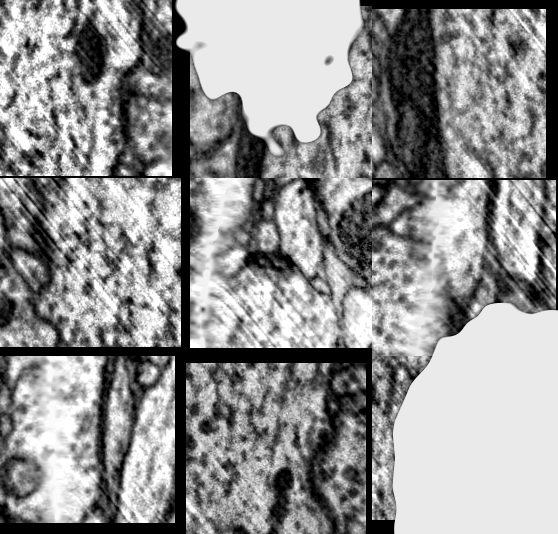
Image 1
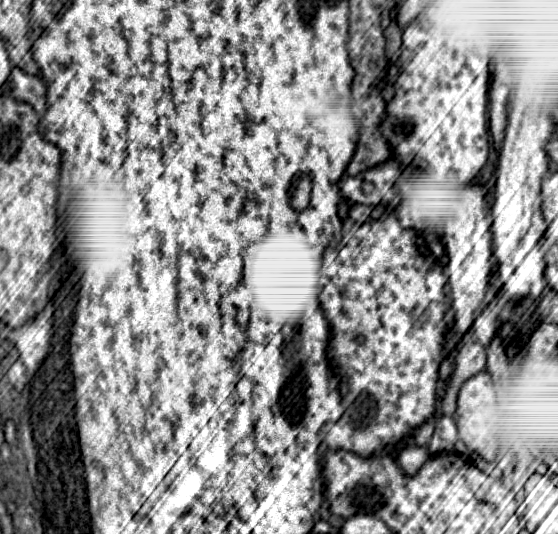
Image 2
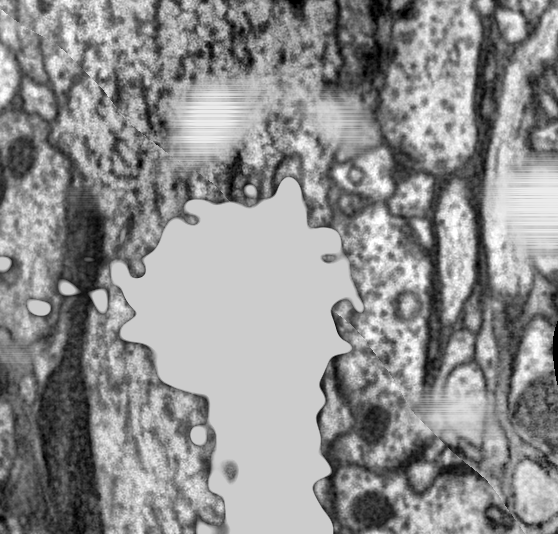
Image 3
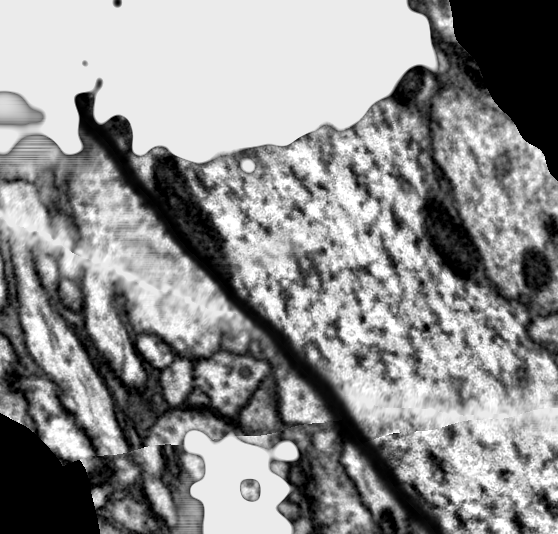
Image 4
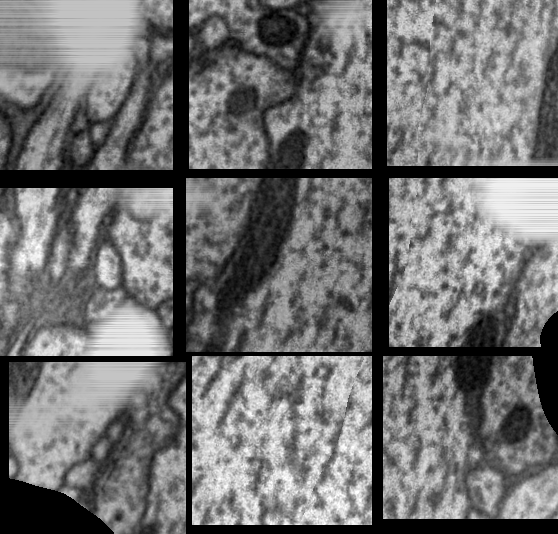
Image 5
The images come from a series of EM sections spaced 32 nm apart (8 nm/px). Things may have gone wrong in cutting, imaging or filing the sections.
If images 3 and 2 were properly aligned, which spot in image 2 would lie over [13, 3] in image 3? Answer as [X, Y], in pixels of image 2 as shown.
[25, 15]

